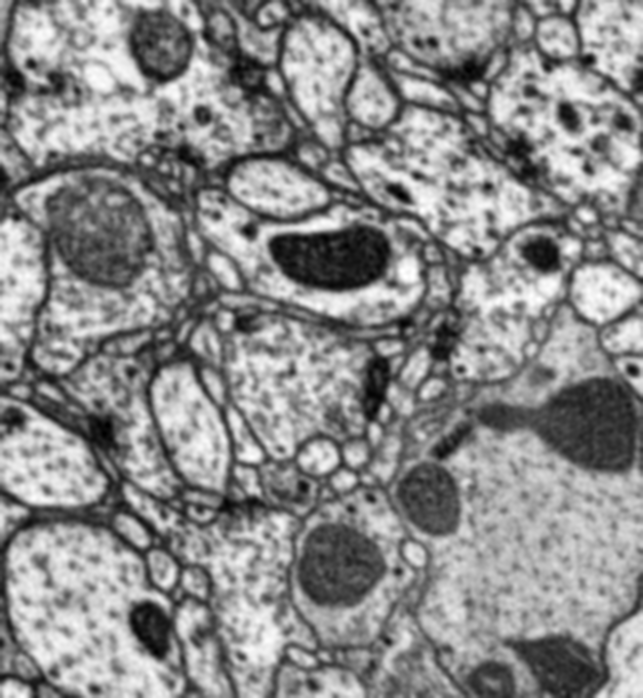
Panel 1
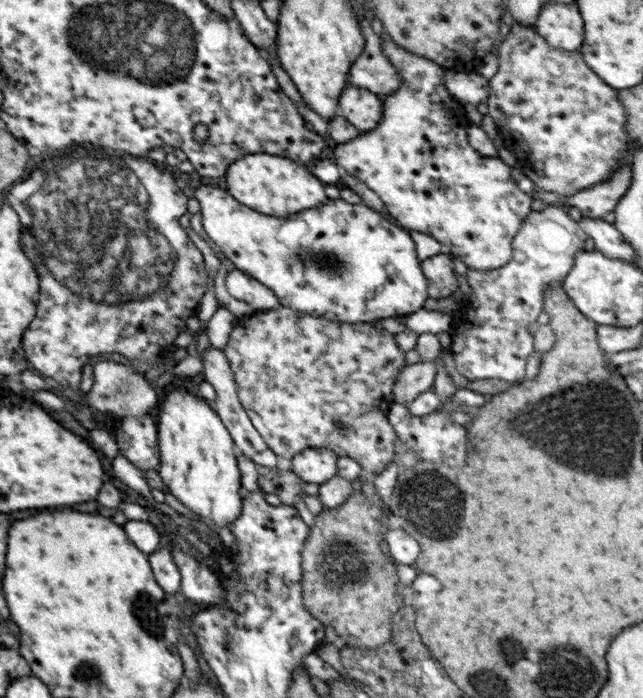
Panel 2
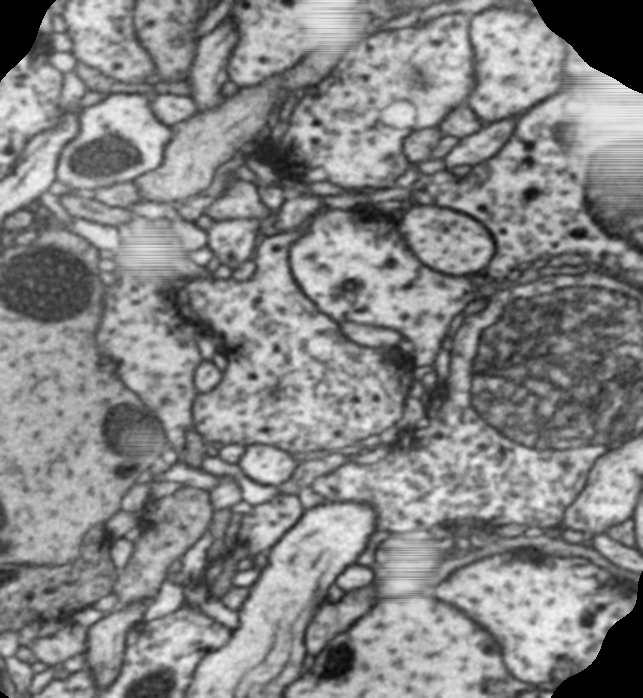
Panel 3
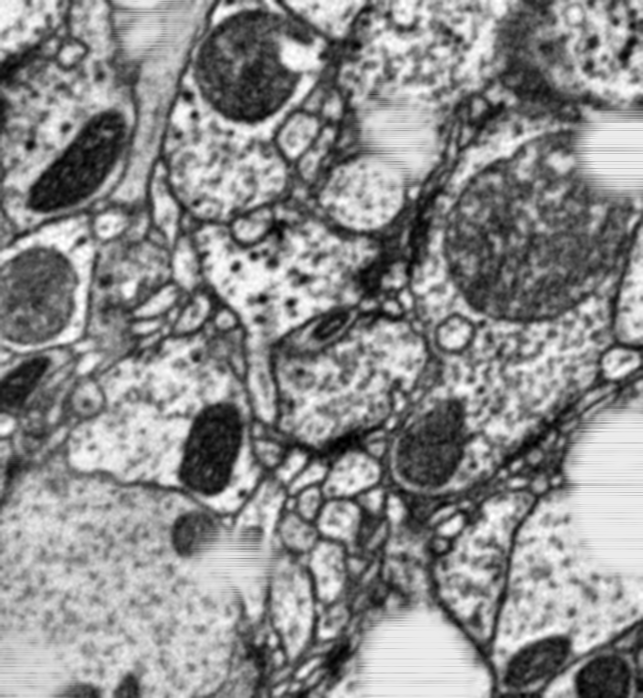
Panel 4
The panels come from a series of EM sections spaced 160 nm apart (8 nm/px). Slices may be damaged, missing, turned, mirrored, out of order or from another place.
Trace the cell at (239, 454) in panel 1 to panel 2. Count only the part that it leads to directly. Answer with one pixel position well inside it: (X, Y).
(217, 371)

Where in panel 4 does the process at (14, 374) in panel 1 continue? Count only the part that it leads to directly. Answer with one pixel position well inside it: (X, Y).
(641, 308)

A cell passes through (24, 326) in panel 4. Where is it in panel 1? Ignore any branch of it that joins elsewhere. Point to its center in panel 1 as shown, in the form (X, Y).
(602, 292)

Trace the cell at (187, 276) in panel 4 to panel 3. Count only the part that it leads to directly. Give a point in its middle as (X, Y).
(231, 241)

